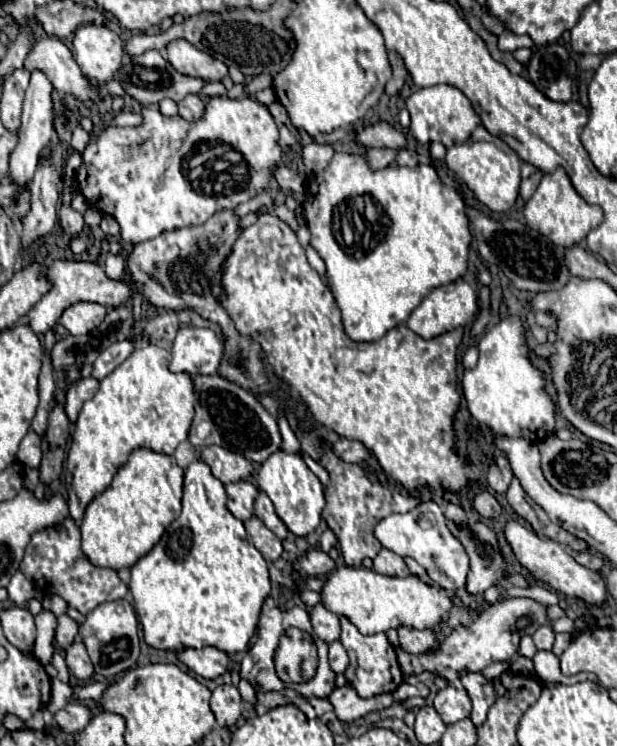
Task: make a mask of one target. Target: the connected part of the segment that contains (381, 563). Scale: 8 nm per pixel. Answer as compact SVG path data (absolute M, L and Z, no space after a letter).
M382 548L378 552L378 556L374 558L374 570L378 574L386 574L386 576L398 576L398 578L410 576L410 570L404 564L402 556L398 556L396 552L392 552L388 548Z

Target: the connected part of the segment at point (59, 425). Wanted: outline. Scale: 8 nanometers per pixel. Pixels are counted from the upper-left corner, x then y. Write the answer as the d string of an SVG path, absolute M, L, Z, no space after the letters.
M56 404L50 412L48 430L42 438L42 464L40 464L40 480L50 484L62 474L62 464L66 456L66 442L70 434L70 422L62 404Z

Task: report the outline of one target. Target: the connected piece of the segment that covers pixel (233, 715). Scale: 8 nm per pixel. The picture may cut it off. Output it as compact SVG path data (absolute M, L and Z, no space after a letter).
M222 684L212 692L212 700L210 700L210 708L216 716L218 726L234 726L236 720L240 718L242 710L246 708L246 702L242 700L242 696L238 694L238 688L232 684Z

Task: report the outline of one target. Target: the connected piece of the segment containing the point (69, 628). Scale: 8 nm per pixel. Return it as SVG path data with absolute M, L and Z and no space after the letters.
M62 614L58 616L58 630L56 630L56 642L62 650L66 650L74 638L78 634L78 624L68 616L68 614Z

